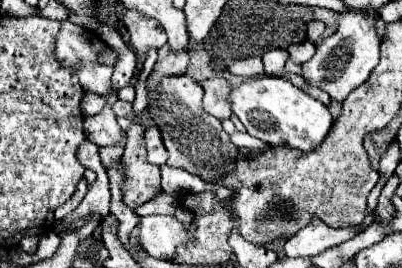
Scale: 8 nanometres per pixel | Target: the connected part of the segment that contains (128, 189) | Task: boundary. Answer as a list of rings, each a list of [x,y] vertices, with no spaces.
[[[134,118],[134,124],[128,130],[128,142],[122,156],[122,168],[126,172],[122,184],[122,202],[128,208],[138,208],[160,192],[160,168],[144,160],[144,130],[146,128],[138,122],[138,118]]]

